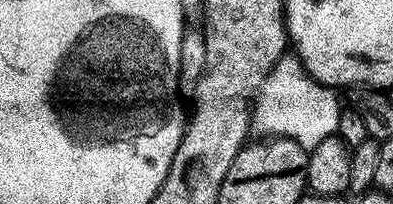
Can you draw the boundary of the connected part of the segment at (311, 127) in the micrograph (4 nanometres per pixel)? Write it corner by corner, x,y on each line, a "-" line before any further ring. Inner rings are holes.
287,54
280,58
269,79
266,80
267,91
278,90
278,100
271,106
268,114
274,129
284,130
289,139
307,150
314,148
324,138
335,135
338,131
338,96
333,87
321,84
307,72
297,55

